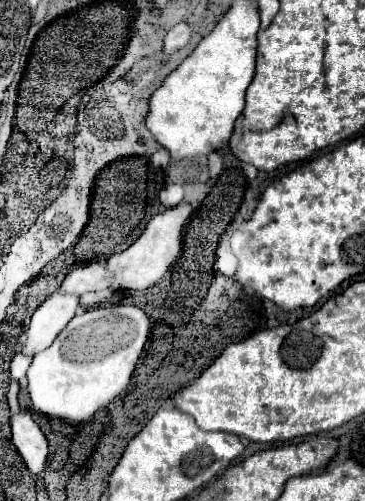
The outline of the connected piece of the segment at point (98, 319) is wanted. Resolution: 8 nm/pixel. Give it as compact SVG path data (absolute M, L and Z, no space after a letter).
M102 305L76 315L56 341L46 351L38 353L28 367L28 393L34 411L70 423L88 421L130 385L150 325L150 317L132 305Z

